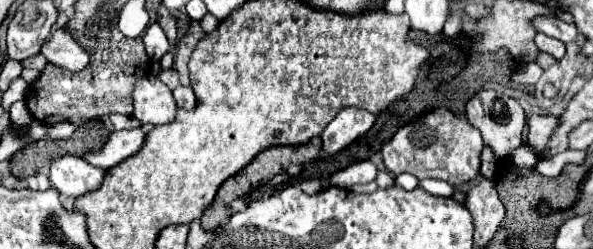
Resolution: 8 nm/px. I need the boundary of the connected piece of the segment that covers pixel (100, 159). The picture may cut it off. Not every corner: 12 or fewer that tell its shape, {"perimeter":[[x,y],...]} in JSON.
{"perimeter":[[144,130],[112,132],[100,152],[84,160],[100,170],[118,166],[136,154]]}

